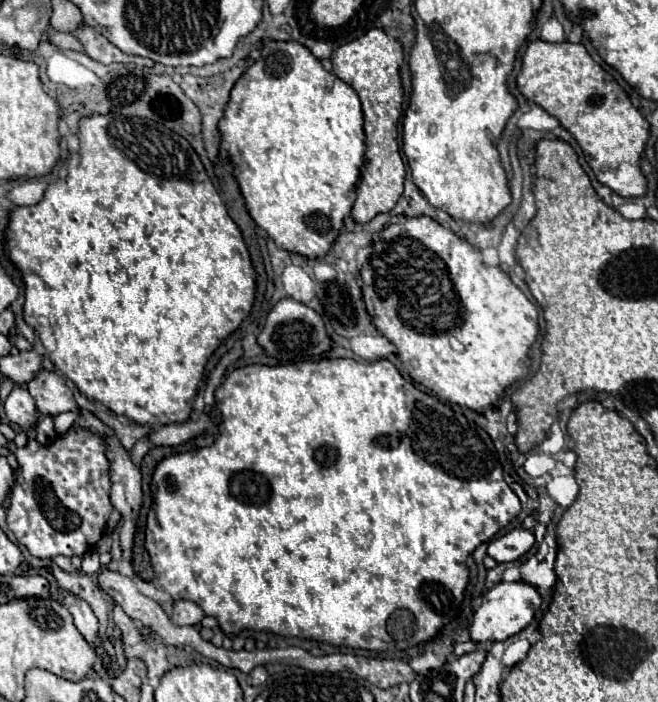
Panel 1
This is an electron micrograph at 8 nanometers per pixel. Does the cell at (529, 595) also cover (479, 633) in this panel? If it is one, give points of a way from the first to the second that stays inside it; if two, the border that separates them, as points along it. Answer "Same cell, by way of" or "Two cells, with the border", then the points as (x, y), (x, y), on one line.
Same cell, by way of (519, 601)

